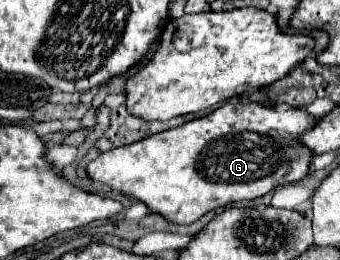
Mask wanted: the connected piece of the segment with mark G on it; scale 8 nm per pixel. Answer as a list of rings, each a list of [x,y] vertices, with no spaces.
[[[258,102],[224,104],[208,116],[196,118],[172,130],[148,136],[136,144],[124,148],[112,148],[100,154],[88,166],[92,180],[102,182],[122,194],[130,194],[144,202],[152,212],[162,214],[176,224],[192,224],[206,212],[226,208],[232,202],[254,200],[266,196],[270,190],[304,180],[310,174],[314,154],[302,146],[300,134],[308,132],[316,124],[316,116],[302,108],[276,108]]]

